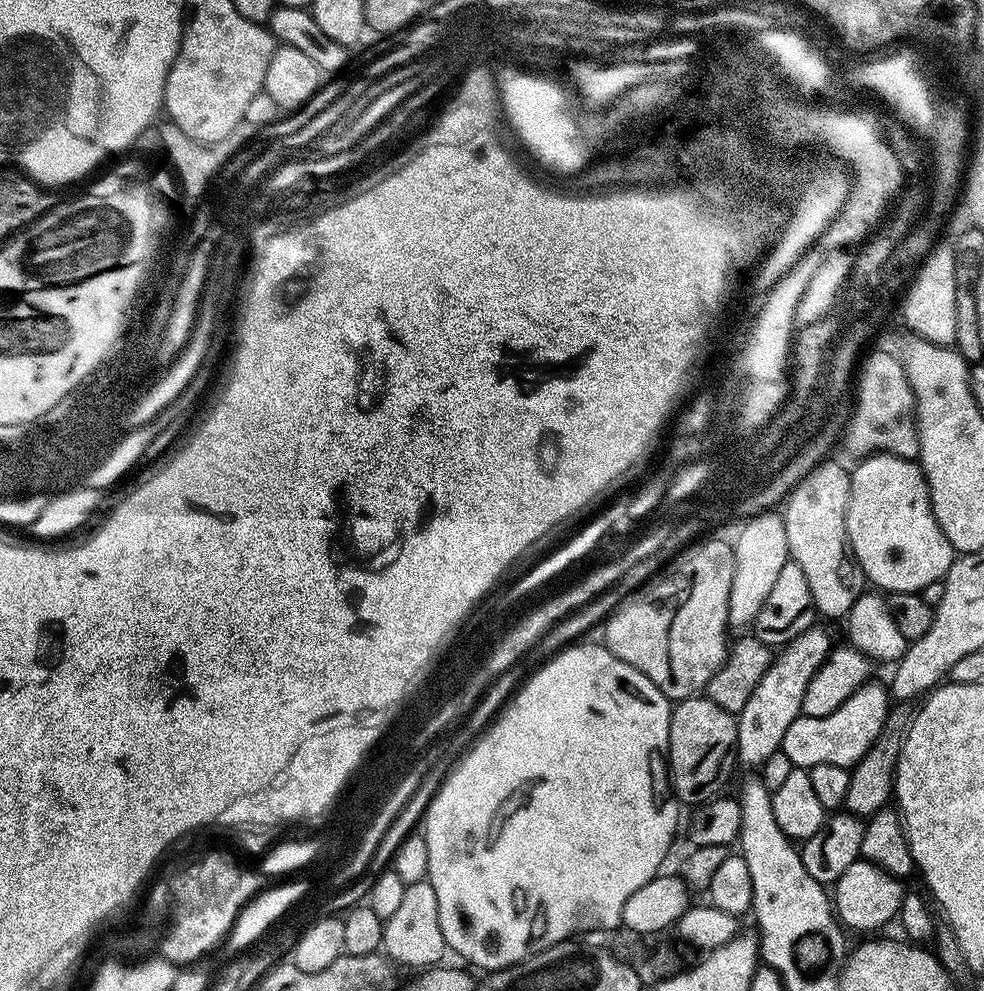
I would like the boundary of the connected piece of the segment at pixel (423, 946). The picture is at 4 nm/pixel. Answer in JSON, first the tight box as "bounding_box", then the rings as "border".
{"bounding_box":[382,879,446,970],"border":[[[428,879],[404,885],[402,903],[395,908],[394,914],[390,914],[390,918],[384,921],[382,952],[389,961],[397,965],[405,964],[408,968],[416,968],[415,970],[427,970],[443,961],[440,959],[443,958],[444,952],[446,953],[446,945],[442,934],[442,922],[438,922],[438,898],[434,894],[434,886]]]}

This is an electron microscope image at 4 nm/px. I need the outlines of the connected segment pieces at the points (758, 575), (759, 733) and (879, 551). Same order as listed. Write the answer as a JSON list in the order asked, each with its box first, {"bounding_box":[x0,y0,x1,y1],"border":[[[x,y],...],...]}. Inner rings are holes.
[{"bounding_box":[728,510,790,629],"border":[[[769,510],[751,517],[748,524],[734,540],[734,582],[730,590],[728,603],[728,622],[733,629],[744,628],[755,621],[762,610],[766,597],[770,594],[782,566],[790,562],[788,543],[786,542],[786,526],[783,515]]]},{"bounding_box":[736,626,834,770],"border":[[[821,626],[807,628],[798,638],[783,645],[775,653],[772,665],[758,678],[758,686],[746,698],[746,706],[736,716],[736,755],[741,765],[752,770],[759,769],[761,764],[770,758],[770,754],[781,751],[782,738],[794,721],[801,719],[802,698],[806,686],[814,674],[832,655],[834,641],[826,629]]]},{"bounding_box":[848,454,957,593],"border":[[[873,454],[861,459],[855,469],[851,469],[852,489],[848,499],[848,546],[863,575],[877,584],[877,589],[885,593],[923,593],[926,586],[938,584],[950,570],[957,558],[957,551],[946,534],[938,526],[932,509],[932,499],[928,493],[928,483],[916,460],[903,460],[901,456]]]}]

